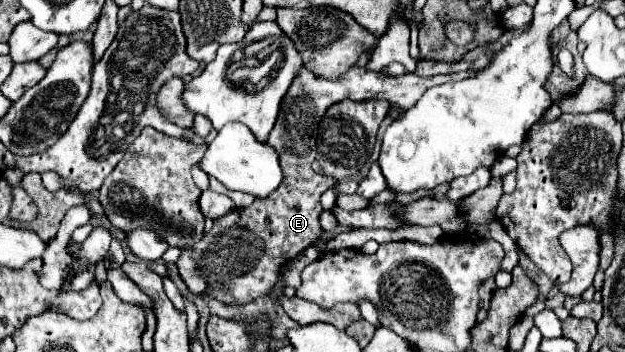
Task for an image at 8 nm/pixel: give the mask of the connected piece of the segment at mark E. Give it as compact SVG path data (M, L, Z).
M353 66L345 76L341 76L339 80L321 80L315 78L309 70L301 70L299 76L293 80L293 86L289 88L287 96L281 102L281 112L277 116L273 134L269 134L267 144L271 144L277 152L279 152L279 160L281 160L281 170L283 176L289 176L289 180L283 180L281 186L269 196L269 198L257 198L249 208L235 208L233 212L229 212L223 218L217 218L213 222L213 228L209 232L205 232L205 236L193 246L193 248L183 248L181 256L177 260L177 268L181 278L185 280L185 284L189 286L189 290L193 294L205 294L209 292L211 296L215 296L217 300L223 302L239 302L239 304L247 304L255 298L267 296L269 290L279 282L279 270L281 264L287 258L297 256L303 248L311 246L319 234L321 234L321 224L319 224L319 216L323 212L321 208L321 194L335 186L333 178L321 176L317 174L311 164L315 160L315 140L317 140L317 126L325 114L325 110L339 100L351 98L351 100L377 100L377 98L385 98L389 100L389 104L397 104L401 110L409 110L423 94L425 90L437 86L437 84L445 84L445 82L457 82L457 80L465 80L473 74L477 74L479 70L467 70L467 72L459 72L459 74L439 74L439 76L417 76L417 74L401 74L401 76L381 76L379 72L367 72L365 68L357 68Z

